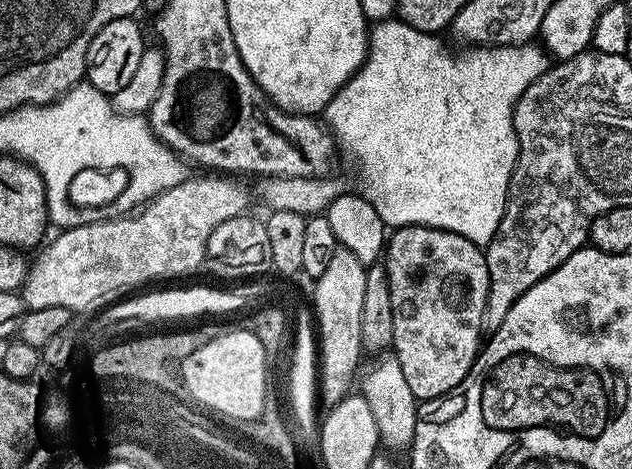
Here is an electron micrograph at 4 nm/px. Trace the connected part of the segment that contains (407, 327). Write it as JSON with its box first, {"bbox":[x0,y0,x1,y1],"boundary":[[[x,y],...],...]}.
{"bbox":[385,224,489,401],"boundary":[[[407,224],[390,233],[385,245],[385,267],[393,298],[393,355],[416,401],[438,401],[467,377],[485,340],[483,315],[489,294],[487,253],[480,245],[469,242],[469,238],[461,238],[461,234],[430,228],[427,224]]]}

